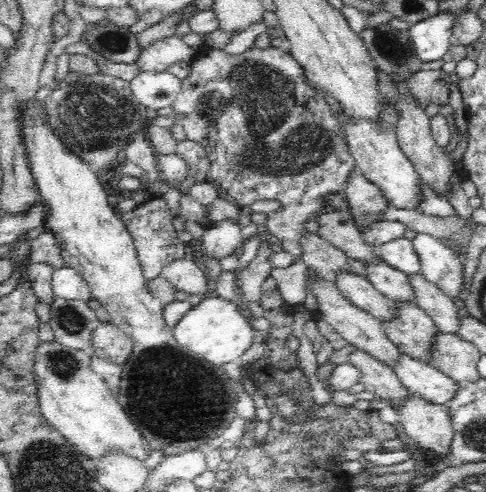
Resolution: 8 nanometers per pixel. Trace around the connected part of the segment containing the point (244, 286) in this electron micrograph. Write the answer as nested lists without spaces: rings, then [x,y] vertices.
[[[260,241],[256,257],[235,276],[235,286],[250,303],[261,304],[262,285],[273,268],[269,258],[274,254],[268,242]]]

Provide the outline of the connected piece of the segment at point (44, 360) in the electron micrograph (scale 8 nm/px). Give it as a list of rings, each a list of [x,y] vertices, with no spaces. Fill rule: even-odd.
[[[54,339],[53,342],[40,341],[33,358],[35,391],[41,415],[54,430],[68,439],[68,443],[94,460],[114,447],[115,450],[123,450],[125,454],[150,462],[146,457],[148,450],[144,438],[132,426],[128,414],[113,396],[106,381],[92,370],[90,351],[64,346]]]

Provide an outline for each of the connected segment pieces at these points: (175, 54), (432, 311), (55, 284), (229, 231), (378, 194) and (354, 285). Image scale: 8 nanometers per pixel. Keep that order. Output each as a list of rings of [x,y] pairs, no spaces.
[[[174,35],[145,46],[140,51],[136,63],[142,72],[166,71],[167,66],[173,62],[179,60],[190,62],[196,52],[197,49],[186,45]]]
[[[420,271],[408,275],[408,280],[414,291],[415,304],[430,316],[436,329],[455,334],[458,330],[458,308],[452,299],[428,282]]]
[[[58,267],[52,275],[51,287],[53,296],[65,300],[90,300],[91,290],[88,283],[73,269]]]
[[[225,221],[204,233],[200,252],[210,262],[220,262],[234,252],[241,240],[242,228],[237,223]]]
[[[356,169],[350,172],[342,194],[350,207],[349,214],[359,228],[378,222],[378,214],[388,208],[388,202],[379,187]]]
[[[340,269],[336,271],[335,283],[349,303],[368,312],[379,322],[394,318],[398,312],[396,301],[376,290],[367,276]]]

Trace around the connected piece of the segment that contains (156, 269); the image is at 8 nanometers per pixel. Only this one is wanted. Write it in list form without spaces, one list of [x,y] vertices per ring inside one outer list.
[[[151,196],[146,203],[137,205],[131,212],[123,214],[122,218],[128,233],[134,240],[137,258],[147,281],[160,275],[162,268],[170,262],[181,260],[185,256],[185,243],[177,238],[179,231],[176,229],[177,220],[164,198]]]

